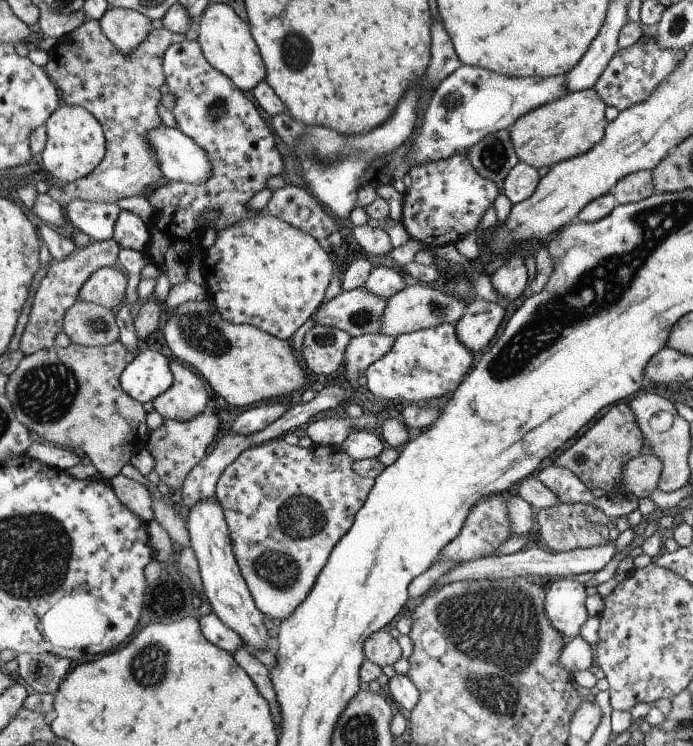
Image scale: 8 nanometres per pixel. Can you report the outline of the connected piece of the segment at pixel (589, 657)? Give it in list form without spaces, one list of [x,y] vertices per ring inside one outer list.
[[[577,635],[571,640],[567,640],[557,657],[559,666],[573,675],[577,671],[594,668],[593,647],[587,644]]]

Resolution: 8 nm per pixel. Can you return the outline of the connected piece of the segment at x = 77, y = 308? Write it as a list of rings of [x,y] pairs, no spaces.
[[[78,299],[63,315],[62,332],[71,343],[86,347],[100,347],[118,340],[115,312]]]

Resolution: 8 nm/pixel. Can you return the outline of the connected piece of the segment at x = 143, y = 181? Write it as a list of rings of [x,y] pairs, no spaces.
[[[85,19],[62,39],[51,42],[51,48],[47,52],[48,60],[43,70],[58,90],[61,103],[69,106],[81,106],[95,117],[95,120],[101,125],[106,148],[103,158],[92,171],[89,171],[89,174],[63,183],[61,188],[53,185],[49,187],[46,194],[52,199],[55,198],[62,208],[73,199],[81,199],[90,203],[114,203],[121,198],[140,195],[147,186],[155,186],[155,184],[160,186],[159,180],[161,180],[162,172],[159,170],[153,151],[144,139],[144,134],[148,130],[163,125],[156,113],[156,106],[161,96],[159,88],[165,82],[165,75],[162,71],[164,50],[189,36],[172,33],[163,27],[151,28],[146,37],[137,43],[137,46],[122,55],[101,32],[98,21]]]

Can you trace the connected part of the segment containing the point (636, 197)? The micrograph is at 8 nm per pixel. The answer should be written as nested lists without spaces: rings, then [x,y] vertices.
[[[638,170],[620,178],[611,188],[611,194],[618,204],[634,203],[653,195],[651,173],[651,171]]]

